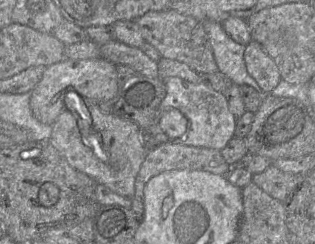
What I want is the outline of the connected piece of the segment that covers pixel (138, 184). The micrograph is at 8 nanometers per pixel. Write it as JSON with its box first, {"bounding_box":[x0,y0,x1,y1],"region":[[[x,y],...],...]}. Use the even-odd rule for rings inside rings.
{"bounding_box":[131,143,231,214],"region":[[[162,143],[149,150],[134,183],[131,209],[144,214],[144,188],[154,176],[172,170],[201,170],[227,177],[231,166],[217,149]]]}

